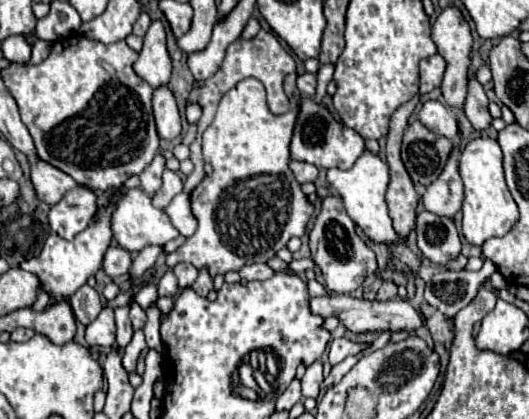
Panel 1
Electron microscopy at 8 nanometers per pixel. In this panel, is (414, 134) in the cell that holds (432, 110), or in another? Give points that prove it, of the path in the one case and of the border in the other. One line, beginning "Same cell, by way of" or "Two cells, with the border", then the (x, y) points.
Two cells, with the border (416, 118), (434, 134), (454, 140)

